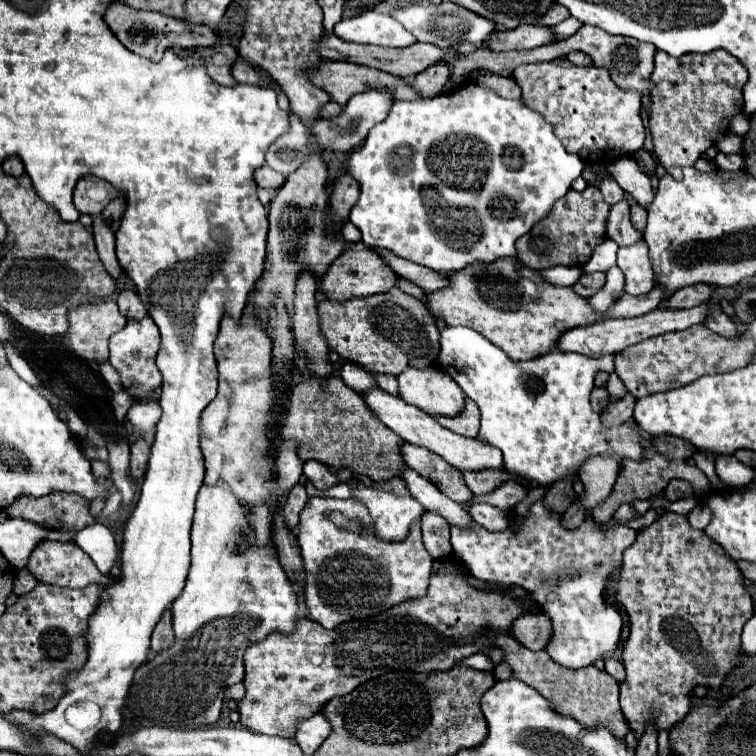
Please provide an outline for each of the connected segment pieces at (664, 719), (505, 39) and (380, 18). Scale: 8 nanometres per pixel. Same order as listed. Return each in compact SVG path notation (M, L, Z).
M664 512L656 522L652 522L644 530L640 530L634 544L624 550L620 578L618 578L618 590L616 590L616 602L628 614L628 620L630 620L630 634L628 634L628 640L624 642L624 648L622 648L622 662L624 662L624 668L626 668L626 680L620 682L620 706L622 706L622 712L628 720L628 724L630 724L636 740L640 740L640 736L646 732L648 726L654 726L658 732L660 730L672 730L674 724L680 722L689 712L690 699L688 699L688 696L692 694L694 686L698 686L698 684L722 684L724 676L730 672L732 664L736 662L736 658L740 654L742 626L754 616L752 598L744 588L742 572L738 570L736 562L724 552L724 548L720 548L720 544L710 540L702 530L692 528L686 516L674 514L674 512Z
M520 24L514 30L498 30L488 38L488 46L494 52L504 50L530 50L544 44L556 42L556 34L548 26Z
M366 10L360 16L340 20L334 26L334 34L346 42L376 44L376 46L410 46L416 38L388 14Z

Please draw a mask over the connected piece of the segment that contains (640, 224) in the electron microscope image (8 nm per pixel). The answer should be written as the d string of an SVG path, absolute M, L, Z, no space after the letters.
M634 204L632 210L630 210L630 216L632 216L634 228L638 228L638 230L644 230L646 228L646 210L642 206Z

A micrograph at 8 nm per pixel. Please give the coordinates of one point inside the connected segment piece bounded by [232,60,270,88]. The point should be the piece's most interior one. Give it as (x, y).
(244, 73)

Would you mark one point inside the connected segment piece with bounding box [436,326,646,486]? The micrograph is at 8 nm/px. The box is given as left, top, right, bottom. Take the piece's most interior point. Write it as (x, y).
(538, 412)

